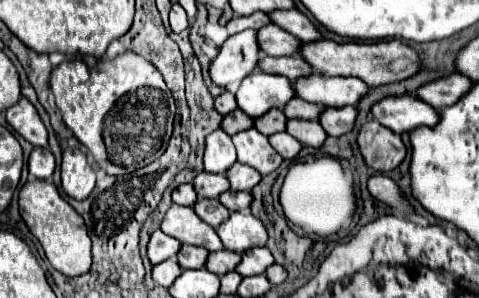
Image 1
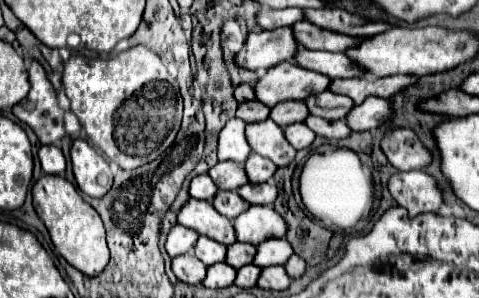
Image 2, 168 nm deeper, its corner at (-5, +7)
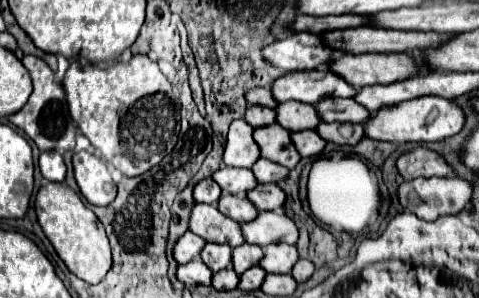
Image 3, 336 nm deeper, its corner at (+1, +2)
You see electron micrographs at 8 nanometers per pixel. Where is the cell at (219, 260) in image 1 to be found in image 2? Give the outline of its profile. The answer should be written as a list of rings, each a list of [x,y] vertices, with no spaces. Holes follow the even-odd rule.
[[[235,242],[227,248],[227,258],[225,262],[233,268],[241,268],[245,264],[251,264],[255,258],[257,248],[253,244],[243,244],[243,242]]]

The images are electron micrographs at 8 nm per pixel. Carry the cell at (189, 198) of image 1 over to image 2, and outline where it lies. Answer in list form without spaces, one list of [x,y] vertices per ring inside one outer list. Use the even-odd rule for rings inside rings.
[[[201,174],[201,176],[195,176],[191,180],[191,186],[189,186],[189,194],[195,198],[195,200],[207,200],[211,202],[213,196],[215,196],[215,184],[213,180],[207,176],[207,174]]]

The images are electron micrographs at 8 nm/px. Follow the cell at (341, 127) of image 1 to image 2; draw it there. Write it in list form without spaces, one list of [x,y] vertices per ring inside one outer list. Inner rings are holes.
[[[369,96],[363,104],[351,108],[351,114],[345,116],[345,122],[351,130],[375,130],[389,116],[391,116],[389,100]]]

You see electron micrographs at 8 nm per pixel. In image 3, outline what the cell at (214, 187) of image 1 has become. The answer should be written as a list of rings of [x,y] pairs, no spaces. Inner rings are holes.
[[[221,167],[213,179],[219,183],[219,187],[225,193],[233,195],[243,195],[249,189],[257,187],[257,179],[253,177],[251,169],[239,169],[239,167]]]

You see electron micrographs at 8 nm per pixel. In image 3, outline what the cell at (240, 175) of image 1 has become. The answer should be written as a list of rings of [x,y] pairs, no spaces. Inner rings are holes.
[[[259,159],[253,165],[253,173],[259,179],[259,183],[277,183],[289,175],[289,169],[285,169],[283,165],[277,165],[275,161]]]

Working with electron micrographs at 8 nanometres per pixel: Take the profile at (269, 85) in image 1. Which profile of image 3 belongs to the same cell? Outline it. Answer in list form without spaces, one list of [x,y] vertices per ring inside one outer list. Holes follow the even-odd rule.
[[[313,69],[313,71],[293,71],[279,77],[273,83],[273,97],[283,103],[289,99],[311,103],[325,97],[355,97],[357,89],[351,87],[343,77],[331,69]]]

